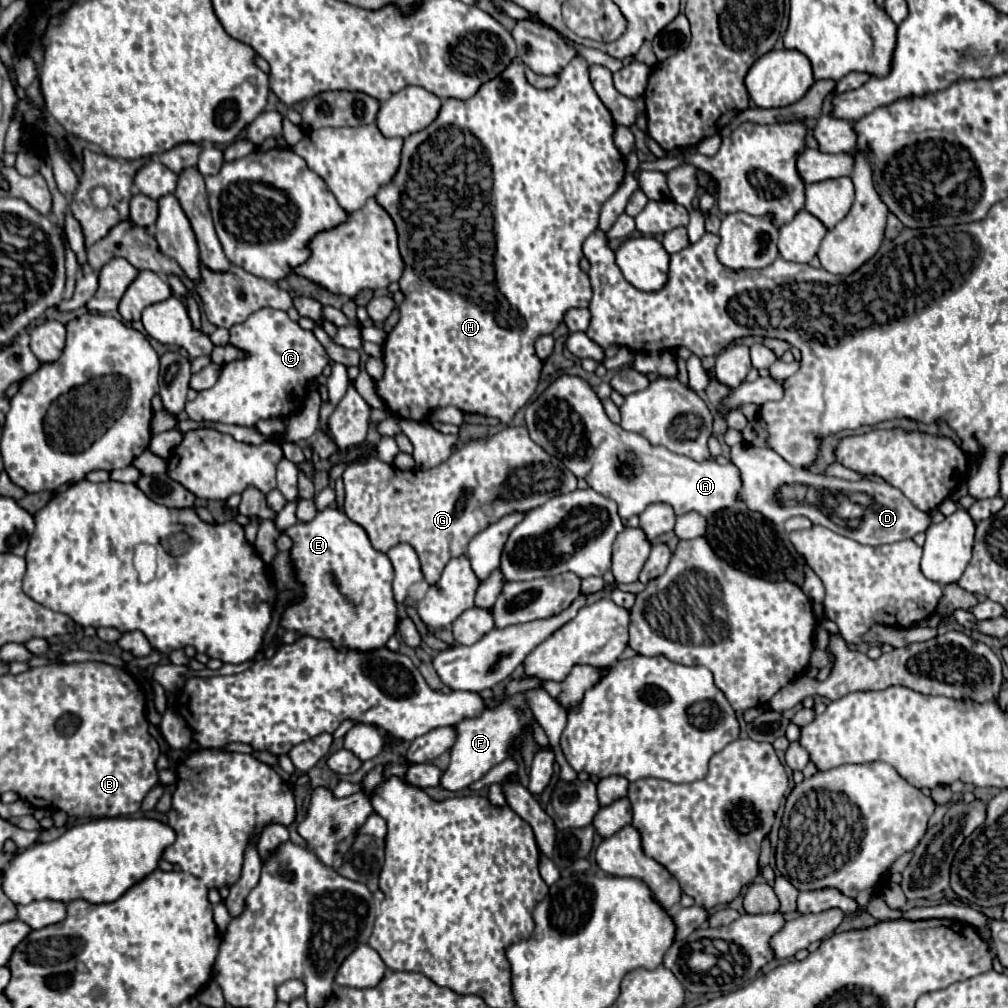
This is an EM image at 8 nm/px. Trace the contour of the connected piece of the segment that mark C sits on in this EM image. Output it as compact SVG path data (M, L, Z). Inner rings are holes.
M263 307L247 321L231 327L229 333L229 343L243 349L247 357L223 365L215 387L201 391L197 399L185 405L189 419L253 427L259 419L283 419L299 411L299 405L307 395L309 381L317 379L329 363L327 351L313 331L301 329L285 311Z

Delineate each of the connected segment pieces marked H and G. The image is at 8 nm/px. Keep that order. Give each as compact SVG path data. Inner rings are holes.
M515 57L507 69L495 79L483 83L479 91L471 99L445 99L437 119L419 133L413 133L405 139L401 167L395 173L393 181L383 185L375 195L377 203L387 209L391 219L397 225L399 233L399 249L403 253L405 271L399 281L401 291L405 293L405 301L399 305L401 319L393 327L393 331L385 339L383 347L383 365L385 373L379 381L375 381L375 393L387 409L403 419L425 423L431 413L439 407L461 407L465 413L479 413L487 417L495 417L501 423L511 423L513 415L529 401L533 391L539 385L543 361L535 353L535 337L543 333L553 333L553 329L563 321L567 309L587 307L591 301L591 283L587 273L579 269L579 259L583 257L581 245L583 241L597 229L599 209L601 205L617 191L619 183L625 175L625 159L613 143L615 123L609 109L601 103L589 81L589 67L583 57L575 57L561 73L559 83L553 89L541 91L527 83L525 67L519 57Z
M507 427L489 439L467 441L461 449L455 449L445 463L429 471L401 471L379 459L355 463L345 469L343 483L343 511L353 523L361 525L367 531L373 549L387 553L397 543L409 543L419 555L421 569L425 571L425 581L429 585L433 585L439 579L439 573L443 573L443 567L451 557L457 557L465 551L465 545L471 537L475 537L475 533L483 531L499 517L513 511L531 511L555 495L577 489L577 477L557 457L545 453L529 437L525 427Z

